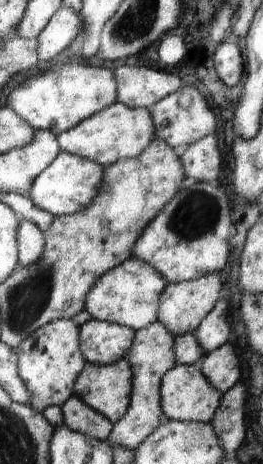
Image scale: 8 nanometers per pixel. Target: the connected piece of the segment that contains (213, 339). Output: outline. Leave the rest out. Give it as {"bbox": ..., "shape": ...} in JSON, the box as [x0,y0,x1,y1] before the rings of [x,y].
{"bbox":[194,296,231,354],"shape":[[[225,296],[218,301],[217,307],[207,315],[206,319],[202,321],[201,327],[194,333],[205,354],[221,348],[225,341],[229,341],[231,325],[227,321],[227,317],[223,317],[223,315],[227,315],[227,300],[229,299]]]}

